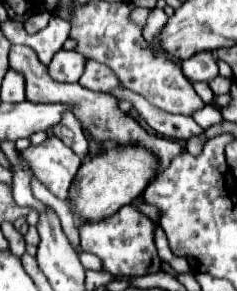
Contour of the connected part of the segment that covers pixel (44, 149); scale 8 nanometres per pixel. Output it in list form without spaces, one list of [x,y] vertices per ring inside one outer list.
[[[47,138],[39,146],[29,146],[21,155],[35,176],[57,196],[67,200],[69,186],[81,166],[81,158],[59,138]]]

